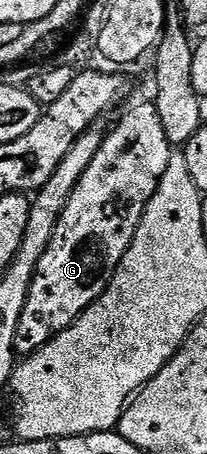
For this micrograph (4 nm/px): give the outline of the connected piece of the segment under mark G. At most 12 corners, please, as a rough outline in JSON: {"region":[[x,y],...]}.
{"region":[[153,103],[104,136],[37,265],[32,356],[107,291],[167,171]]}

